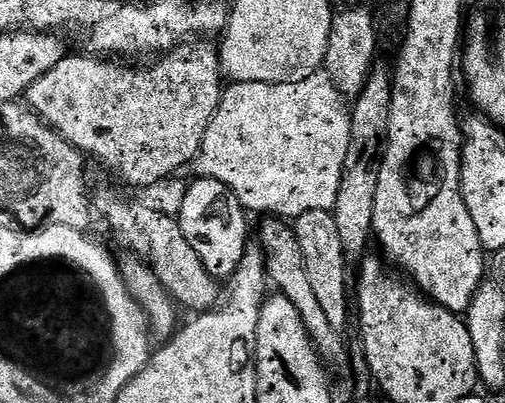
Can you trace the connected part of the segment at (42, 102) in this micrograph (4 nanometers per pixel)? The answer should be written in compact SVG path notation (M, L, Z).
M188 39L181 45L176 45L170 53L160 56L152 69L130 69L130 64L120 63L115 59L104 59L99 55L86 55L87 57L74 57L68 55L61 59L61 63L57 63L57 67L53 67L53 71L45 71L45 75L41 75L41 79L37 79L37 83L33 83L33 87L29 87L25 94L26 104L32 113L35 113L45 124L50 125L63 140L69 142L74 149L78 149L84 155L96 157L103 165L108 165L121 180L127 185L155 185L158 181L174 178L175 172L179 167L189 164L195 156L198 155L202 146L202 140L205 139L205 133L209 128L210 120L213 119L214 113L218 109L219 101L225 90L225 78L222 68L219 66L219 50L216 42L211 39Z

